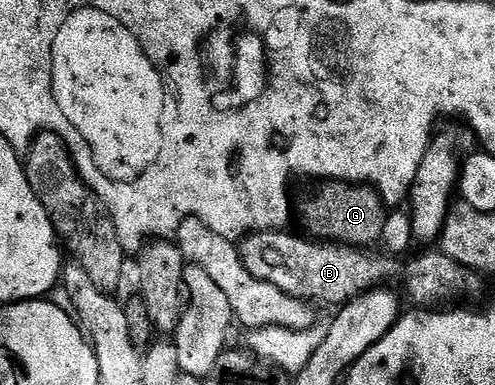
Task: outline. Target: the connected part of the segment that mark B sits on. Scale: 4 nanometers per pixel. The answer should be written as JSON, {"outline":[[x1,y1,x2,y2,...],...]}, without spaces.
{"outline":[[283,230,244,233,237,242,241,264,245,264,257,280,265,280,265,284,273,284,273,288,281,288,281,292,311,304,324,302,332,308,345,306,368,290,390,283,387,281,399,270,394,257,383,252,374,254,376,251,371,248,341,246,338,242,308,240,287,233]]}

